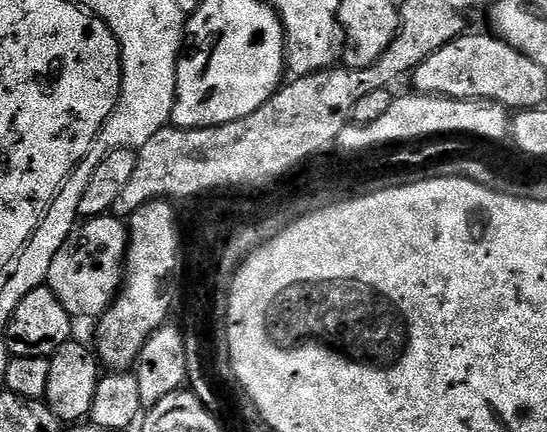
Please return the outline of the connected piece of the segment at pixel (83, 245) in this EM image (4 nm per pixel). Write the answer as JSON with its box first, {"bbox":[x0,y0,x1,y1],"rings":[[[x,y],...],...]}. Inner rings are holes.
{"bbox":[47,213,128,319],"rings":[[[111,213],[81,221],[72,235],[58,248],[54,264],[50,264],[47,286],[62,300],[62,308],[73,319],[99,319],[116,301],[124,284],[128,256],[128,227]]]}

